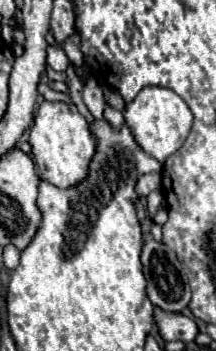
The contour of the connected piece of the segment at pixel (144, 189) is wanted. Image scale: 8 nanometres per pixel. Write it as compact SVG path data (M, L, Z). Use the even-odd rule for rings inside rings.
M145 174L139 182L137 182L137 194L139 196L147 196L153 190L161 188L161 174Z

